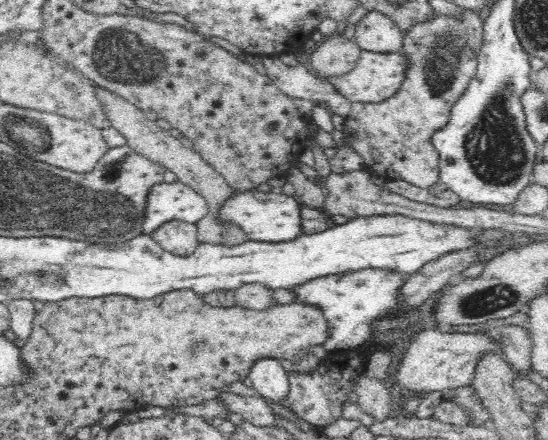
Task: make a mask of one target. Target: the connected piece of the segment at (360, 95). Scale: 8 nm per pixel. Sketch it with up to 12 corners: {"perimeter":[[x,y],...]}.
{"perimeter":[[362,50],[328,77],[353,104],[381,103],[405,81],[410,57]]}

